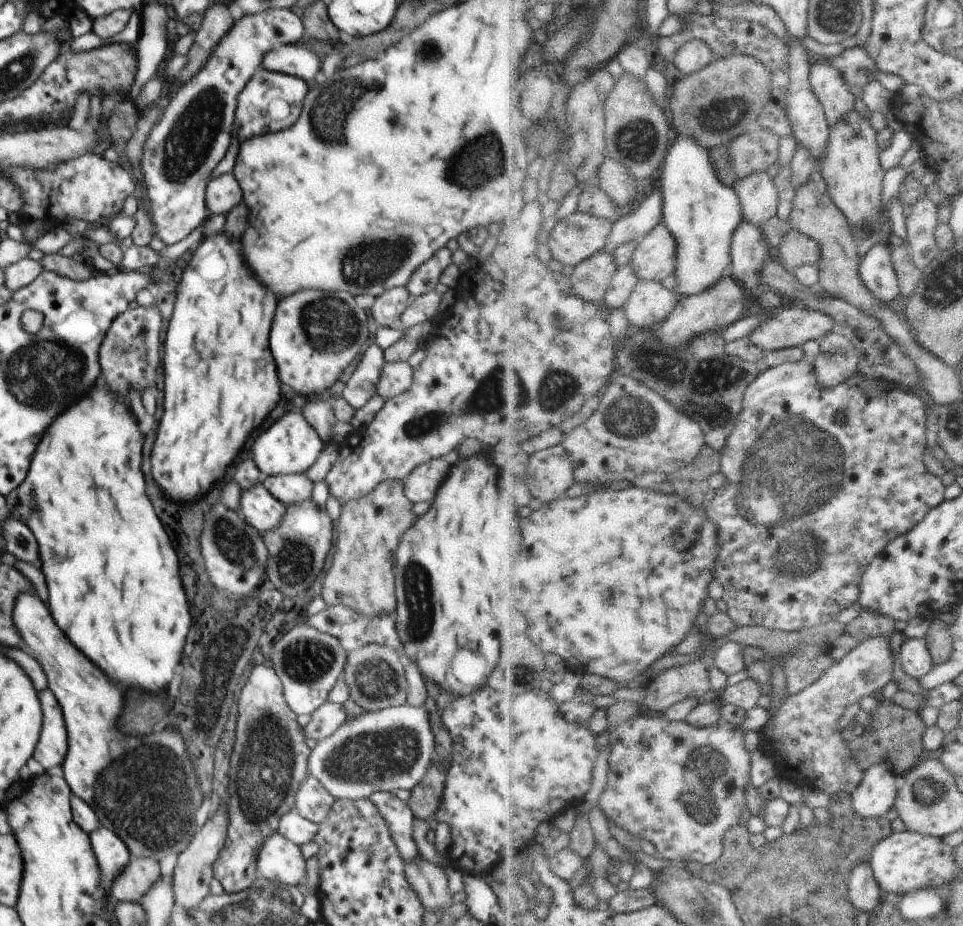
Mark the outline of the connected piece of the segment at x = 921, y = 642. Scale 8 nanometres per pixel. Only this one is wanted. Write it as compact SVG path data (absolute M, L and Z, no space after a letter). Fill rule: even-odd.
M926 636L906 640L900 652L905 671L914 678L921 679L936 665Z

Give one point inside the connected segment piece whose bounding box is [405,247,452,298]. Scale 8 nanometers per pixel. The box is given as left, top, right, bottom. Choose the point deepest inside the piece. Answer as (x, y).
(424, 279)

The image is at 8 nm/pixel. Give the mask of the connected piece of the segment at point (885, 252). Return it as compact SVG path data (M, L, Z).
M883 242L866 254L861 266L864 282L885 303L896 302L903 294L892 255L893 249Z

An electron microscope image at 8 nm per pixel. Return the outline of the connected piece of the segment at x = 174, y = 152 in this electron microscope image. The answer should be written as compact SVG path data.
M273 8L256 14L244 15L234 22L231 29L222 37L214 54L209 56L204 66L171 97L161 119L152 127L142 147L139 160L141 176L151 202L155 234L166 245L180 242L209 218L210 214L205 203L205 188L208 178L232 144L231 130L235 119L238 95L250 78L254 76L264 55L273 48L298 42L300 38L305 37L305 34L301 18L298 18L291 9Z

